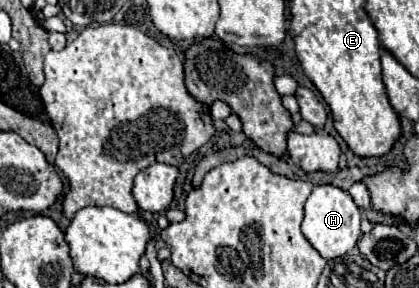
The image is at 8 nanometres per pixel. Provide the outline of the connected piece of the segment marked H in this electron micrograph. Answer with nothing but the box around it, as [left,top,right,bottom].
[302,186,360,260]

